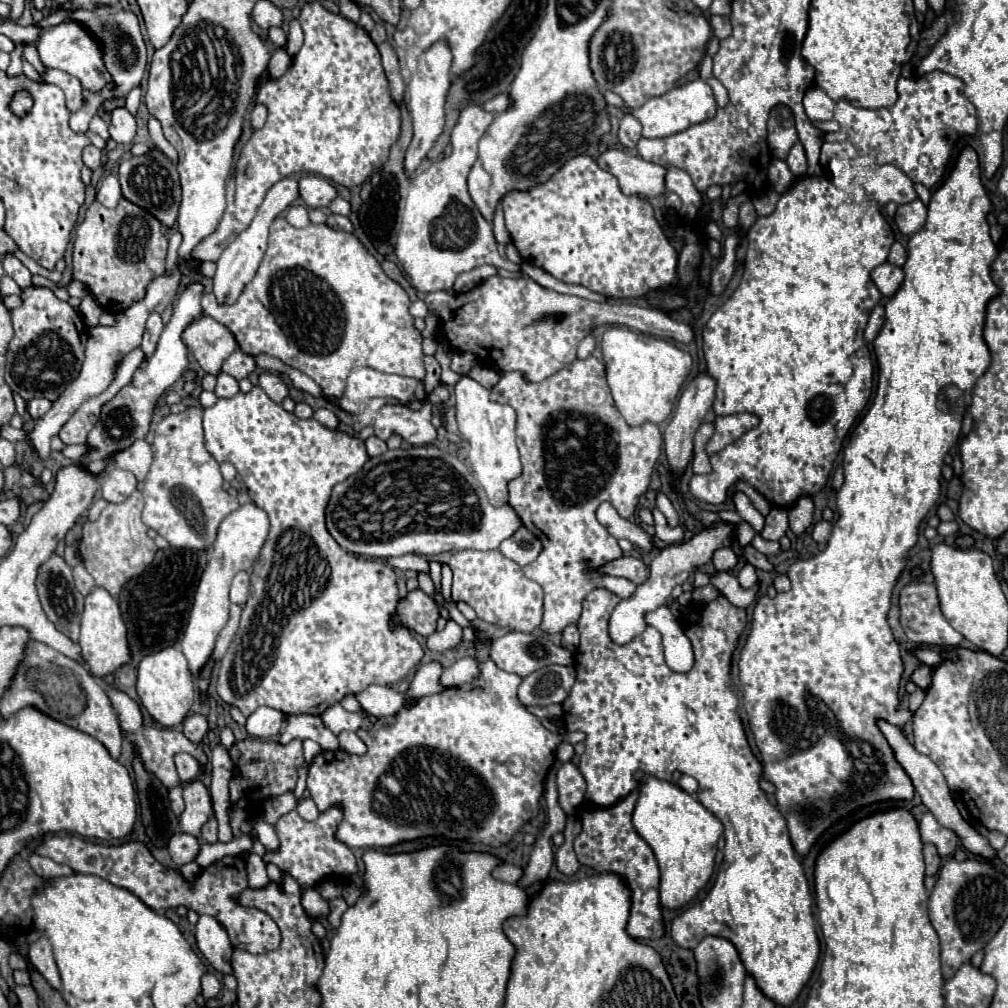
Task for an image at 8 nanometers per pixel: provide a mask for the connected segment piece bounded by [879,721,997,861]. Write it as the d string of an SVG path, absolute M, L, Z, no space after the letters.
M879 721L879 729L881 729L883 735L887 737L889 745L891 745L893 751L895 751L897 761L901 763L901 767L903 767L903 769L907 771L907 775L911 777L911 781L913 781L913 785L915 785L915 791L919 793L923 805L935 815L937 823L943 825L943 827L947 827L947 829L951 829L951 831L959 837L959 841L963 843L963 847L965 847L967 851L971 851L973 855L979 855L979 857L983 857L983 859L987 859L987 861L993 861L995 855L997 855L997 851L989 845L989 841L987 841L983 835L979 835L979 833L961 817L961 813L959 813L959 809L957 809L957 805L955 805L955 801L953 801L953 797L951 797L951 789L949 789L949 785L945 783L945 777L943 777L941 769L939 769L927 755L917 753L915 747L905 739L903 731L899 731L899 727L895 727L895 725L887 723L887 721Z

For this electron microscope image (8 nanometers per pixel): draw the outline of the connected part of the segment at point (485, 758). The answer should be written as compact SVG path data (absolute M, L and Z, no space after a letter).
M487 659L471 683L415 699L413 705L403 705L395 715L395 723L379 727L377 733L359 729L357 735L367 745L363 755L351 755L343 749L319 753L309 763L307 789L319 811L341 803L343 821L339 823L337 839L351 849L383 849L425 837L483 843L489 847L509 843L513 835L539 813L545 777L555 763L557 745L585 741L585 735L579 731L555 733L543 727L517 699L519 683L519 675L501 671Z

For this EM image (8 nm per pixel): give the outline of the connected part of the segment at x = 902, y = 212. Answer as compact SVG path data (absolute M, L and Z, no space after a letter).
M921 199L899 205L895 213L895 223L903 235L917 233L923 227L925 219L927 219L927 207L921 203Z

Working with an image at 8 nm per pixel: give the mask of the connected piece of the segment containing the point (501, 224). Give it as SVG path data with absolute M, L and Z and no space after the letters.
M501 207L497 209L497 215L495 215L495 221L493 221L493 233L495 233L495 239L497 239L497 243L509 243L511 241L511 237L509 237L509 233L507 233L507 227L505 227L505 221L503 221L503 211L501 211Z

